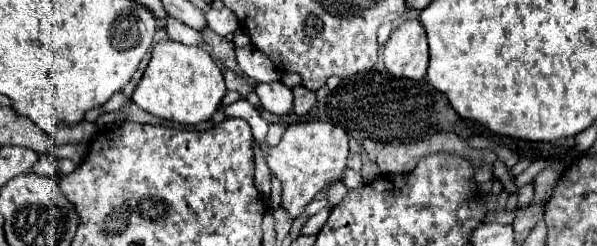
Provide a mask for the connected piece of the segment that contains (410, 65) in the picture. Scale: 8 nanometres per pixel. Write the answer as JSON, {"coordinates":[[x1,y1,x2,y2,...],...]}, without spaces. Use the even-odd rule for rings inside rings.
{"coordinates":[[418,19,402,21,384,45,384,65,394,77,424,79,428,69,428,39]]}

